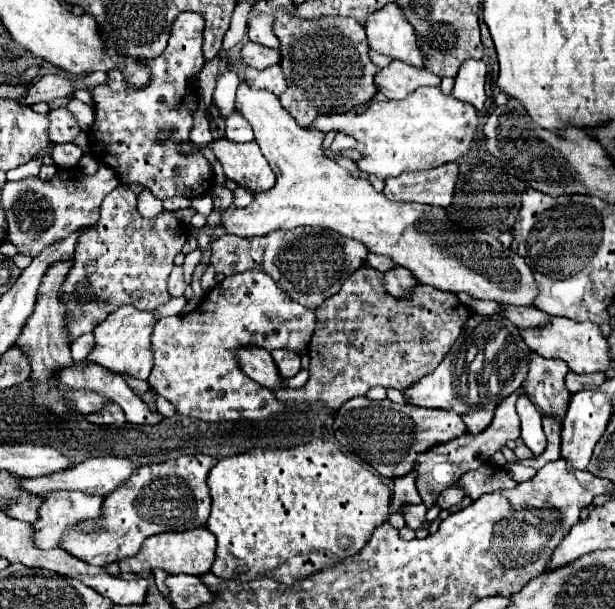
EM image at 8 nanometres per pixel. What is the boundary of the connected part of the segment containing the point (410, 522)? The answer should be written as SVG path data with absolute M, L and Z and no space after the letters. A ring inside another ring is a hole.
M408 503L404 505L404 519L406 519L408 527L418 529L424 523L424 517L426 517L424 505L408 505Z

